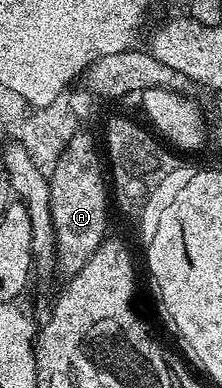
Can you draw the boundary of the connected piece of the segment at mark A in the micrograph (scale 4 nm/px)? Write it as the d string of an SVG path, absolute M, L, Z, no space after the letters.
M80 130L68 139L49 177L49 210L55 223L54 267L60 268L64 277L76 276L103 244L108 235L107 202L109 206L109 184L105 179L100 145L95 145L87 130Z

